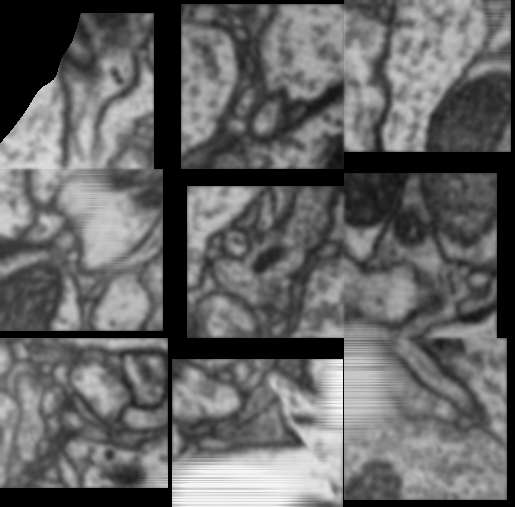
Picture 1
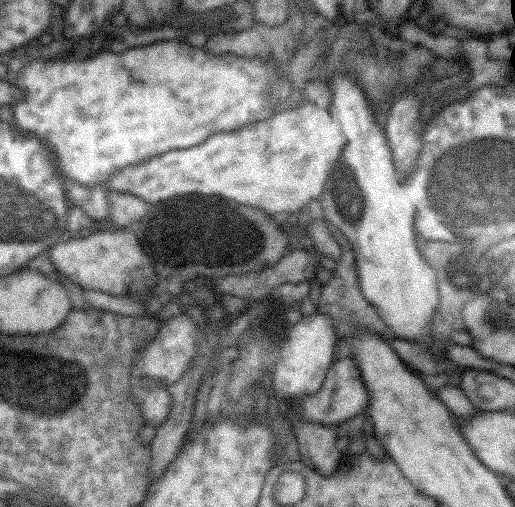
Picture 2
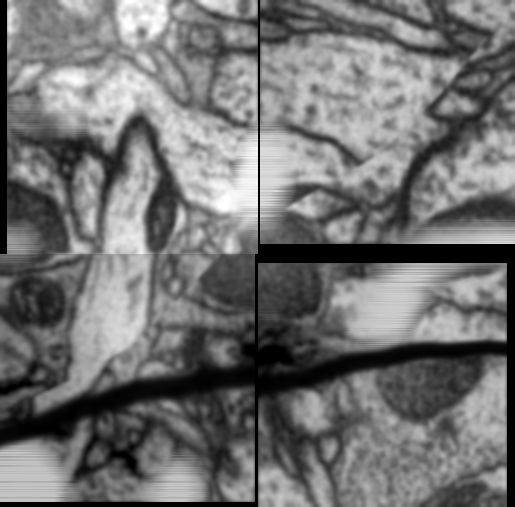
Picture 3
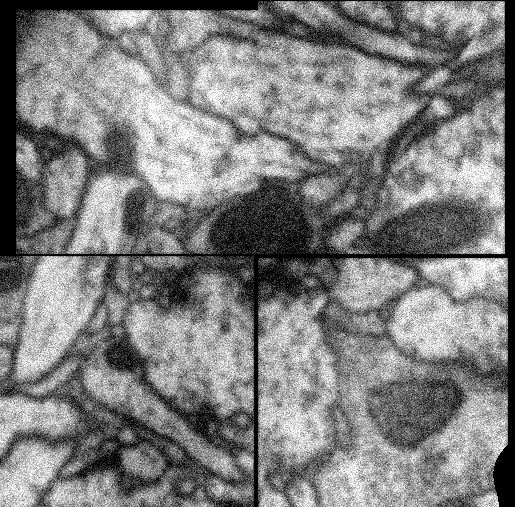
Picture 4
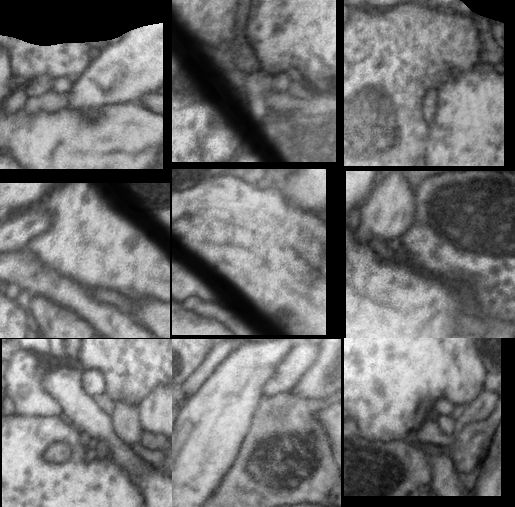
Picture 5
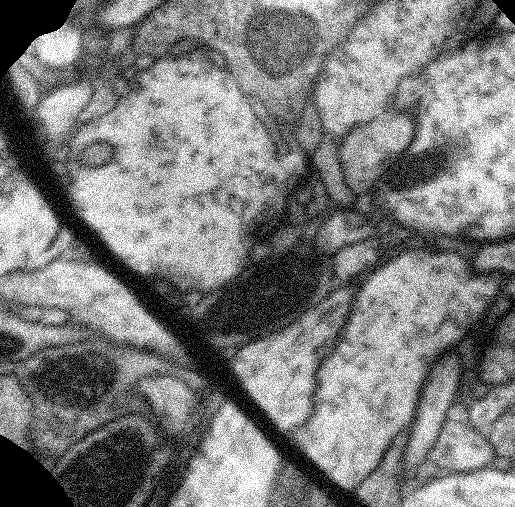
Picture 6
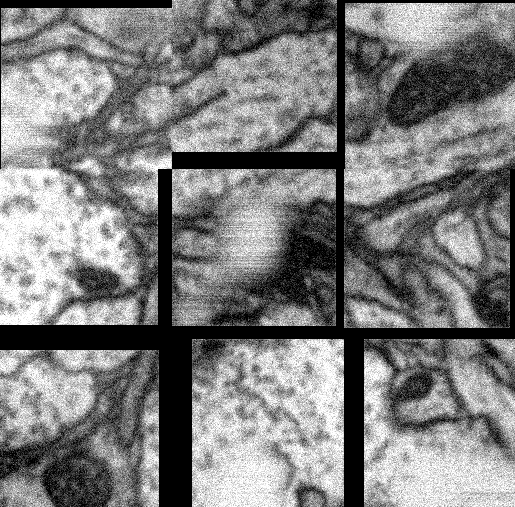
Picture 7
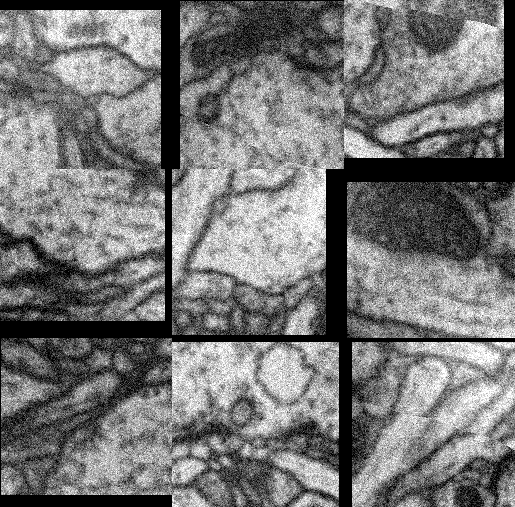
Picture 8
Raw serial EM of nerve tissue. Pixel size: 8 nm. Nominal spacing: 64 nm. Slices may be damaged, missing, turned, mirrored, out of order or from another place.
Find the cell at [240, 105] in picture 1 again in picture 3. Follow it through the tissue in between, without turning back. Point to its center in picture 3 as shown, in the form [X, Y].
[479, 81]

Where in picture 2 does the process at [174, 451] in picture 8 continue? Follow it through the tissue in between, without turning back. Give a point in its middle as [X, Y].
[317, 445]

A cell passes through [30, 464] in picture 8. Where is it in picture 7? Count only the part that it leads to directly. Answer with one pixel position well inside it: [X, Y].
[151, 238]

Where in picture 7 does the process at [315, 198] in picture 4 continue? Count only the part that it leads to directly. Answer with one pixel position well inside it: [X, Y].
[190, 244]

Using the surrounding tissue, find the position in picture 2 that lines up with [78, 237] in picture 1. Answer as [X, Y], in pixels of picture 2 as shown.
[84, 233]

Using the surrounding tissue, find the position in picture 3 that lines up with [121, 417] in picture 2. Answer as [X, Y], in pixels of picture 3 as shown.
[348, 420]

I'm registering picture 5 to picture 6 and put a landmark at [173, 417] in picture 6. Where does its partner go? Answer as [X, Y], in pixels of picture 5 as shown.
[400, 208]

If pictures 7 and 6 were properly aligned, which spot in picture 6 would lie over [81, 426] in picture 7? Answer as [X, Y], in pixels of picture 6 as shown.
[313, 84]

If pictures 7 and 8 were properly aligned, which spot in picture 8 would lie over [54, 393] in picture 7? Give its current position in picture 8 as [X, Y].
[138, 113]

